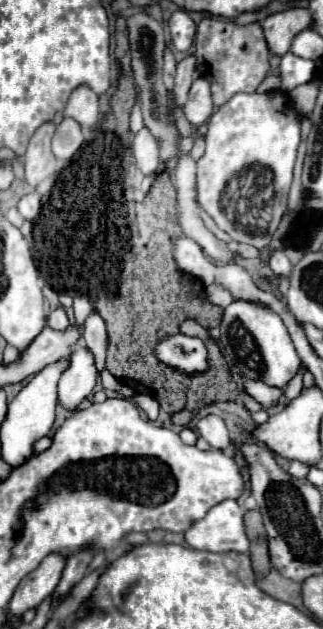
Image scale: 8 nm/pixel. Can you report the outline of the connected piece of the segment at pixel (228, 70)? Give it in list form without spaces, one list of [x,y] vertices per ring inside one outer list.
[[[206,17],[198,25],[194,45],[196,45],[194,55],[198,57],[198,71],[212,83],[212,97],[216,107],[228,103],[232,95],[240,91],[254,93],[256,87],[268,75],[270,51],[258,23],[238,27],[236,23],[230,23],[230,21]]]

